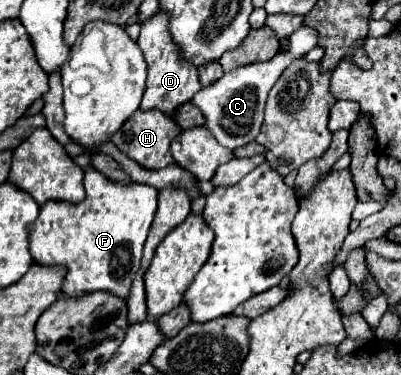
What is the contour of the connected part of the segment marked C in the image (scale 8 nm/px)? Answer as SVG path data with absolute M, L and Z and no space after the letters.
M302 26L302 28L298 28L290 36L290 50L286 54L276 54L268 62L246 64L242 68L230 70L220 80L212 82L210 86L200 88L192 96L190 102L204 114L206 128L214 134L214 138L222 146L226 146L230 150L236 150L240 146L246 146L246 144L254 142L256 136L260 134L260 126L264 122L266 96L268 96L270 88L274 86L274 82L280 78L280 72L290 64L290 60L294 60L294 58L310 52L316 44L318 44L318 30L314 30L310 26Z

